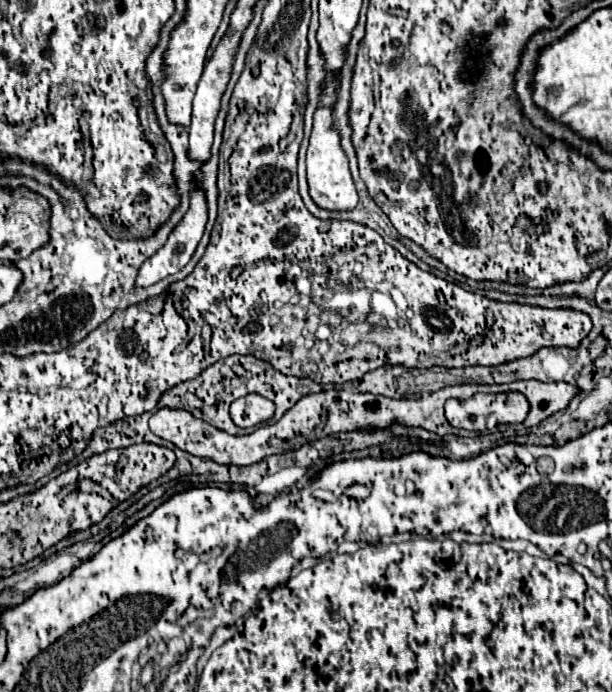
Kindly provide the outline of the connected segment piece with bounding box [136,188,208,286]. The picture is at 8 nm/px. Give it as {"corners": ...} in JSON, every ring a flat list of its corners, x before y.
{"corners":[[194,188,194,190,190,192,190,204,188,204,188,210,186,210,186,214,182,216,180,224,174,226,174,230,170,232,166,244,164,244,154,256,150,256,150,258,142,264,136,284,138,284,138,286,150,286,150,284,158,282,160,278,166,278,166,276,176,274,178,270,182,270,182,268,188,264,188,260,192,258,192,254,194,254,194,250,196,250,196,246,198,246,202,234,204,234,206,220,208,220,206,196,204,196,204,192,202,192,200,188]]}

